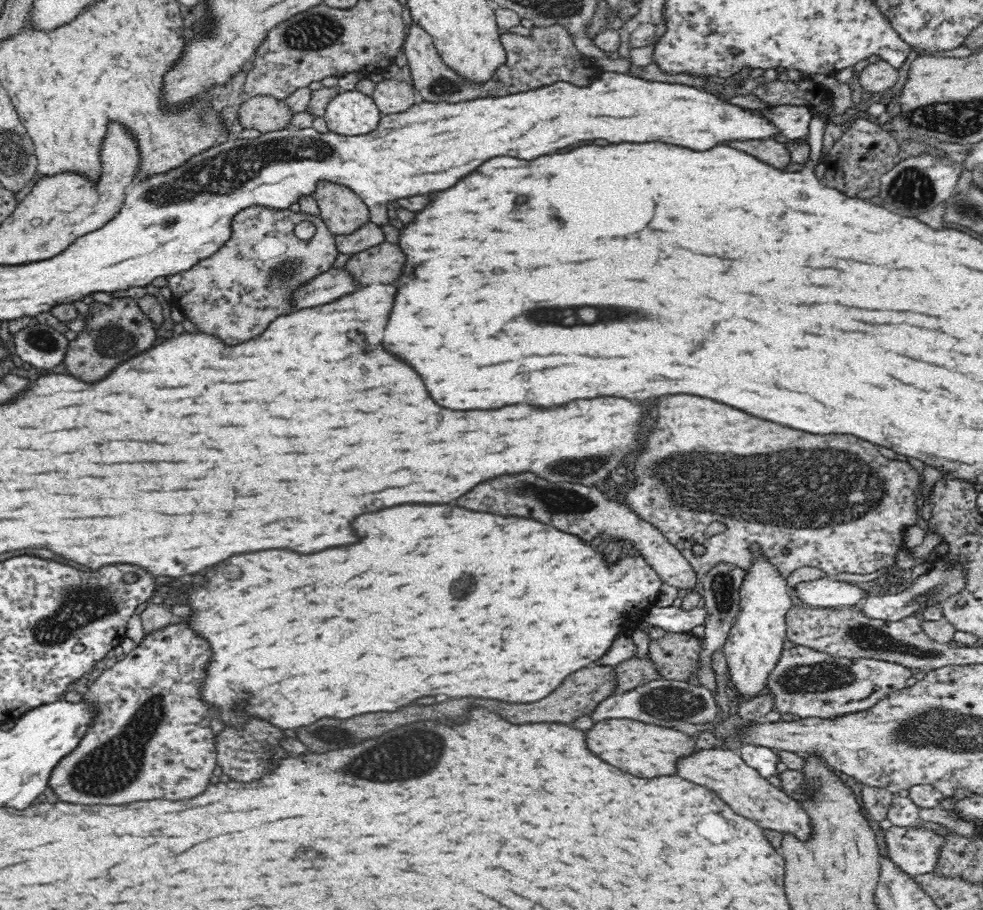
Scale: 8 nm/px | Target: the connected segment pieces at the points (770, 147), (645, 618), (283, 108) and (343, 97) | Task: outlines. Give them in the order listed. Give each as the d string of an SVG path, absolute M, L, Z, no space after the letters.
M774 139L764 140L748 140L748 142L730 142L732 148L748 152L748 154L756 154L758 160L764 160L766 164L772 164L774 168L784 170L788 164L791 164L791 156L785 145L778 143Z
M653 605L644 612L641 621L648 623L651 627L660 626L666 633L674 632L678 634L692 631L694 626L700 626L706 620L706 610L704 608L694 608L690 612L685 612L682 608L660 608Z
M255 96L238 106L235 118L244 129L254 128L260 133L268 133L290 128L292 116L284 100L270 96Z
M360 91L339 92L326 106L324 120L330 132L360 136L378 127L381 112L373 98Z

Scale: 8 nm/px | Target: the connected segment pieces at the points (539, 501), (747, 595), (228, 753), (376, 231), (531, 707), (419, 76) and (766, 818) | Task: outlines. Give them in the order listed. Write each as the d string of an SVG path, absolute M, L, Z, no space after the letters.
M522 472L512 476L498 476L480 482L472 492L456 500L462 508L474 512L492 512L498 516L524 516L560 528L562 532L580 536L584 542L592 542L598 534L610 540L624 541L636 548L635 555L644 557L663 582L682 591L700 588L700 576L686 557L654 525L642 520L628 505L614 497L614 493L596 486L582 484L552 484L538 478L534 472Z
M756 543L750 544L748 549L752 555L752 564L750 568L744 569L739 590L739 610L723 646L723 653L730 669L729 678L738 694L748 694L750 698L755 698L760 690L764 690L766 678L773 672L780 652L784 650L782 644L787 640L786 616L793 606L786 579L759 550Z
M250 720L241 729L224 727L222 734L215 737L217 766L220 766L223 774L230 776L232 781L258 780L262 774L268 772L268 768L276 768L276 764L280 764L282 758L288 758L286 750L280 744L282 740L284 732L280 728L270 726L270 722L264 720Z
M368 222L356 228L350 234L334 234L334 244L338 252L345 255L354 255L376 244L384 242L384 234L380 226Z
M594 666L594 668L580 668L574 674L570 674L552 694L538 702L530 704L510 704L510 702L498 702L498 700L486 700L486 708L492 712L504 716L512 724L530 724L530 722L552 722L552 720L564 720L570 722L572 718L578 718L582 714L590 714L599 702L610 695L614 695L616 677L610 666Z
M417 22L408 25L405 36L404 52L409 63L411 75L413 78L413 87L420 90L423 100L428 102L451 102L452 104L460 100L474 100L476 98L496 97L508 94L507 88L497 78L492 78L484 84L478 85L472 83L472 80L466 80L460 77L458 73L452 71L442 57L438 55L433 38Z
M726 748L696 750L692 756L678 760L678 776L706 786L726 803L736 814L753 820L763 829L789 832L806 841L810 836L810 817L797 800L786 795L782 789L768 783L756 769L750 768L736 751Z

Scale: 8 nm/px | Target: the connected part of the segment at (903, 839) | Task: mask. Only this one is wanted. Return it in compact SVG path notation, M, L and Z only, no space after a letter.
M892 825L886 831L886 846L891 858L906 874L928 874L935 870L945 837L924 827Z

